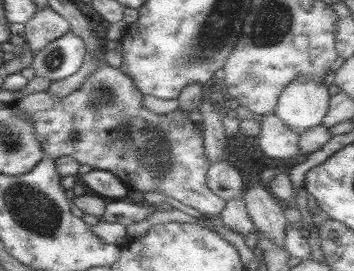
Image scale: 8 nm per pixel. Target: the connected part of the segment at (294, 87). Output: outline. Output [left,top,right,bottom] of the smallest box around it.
[274,77,330,135]

